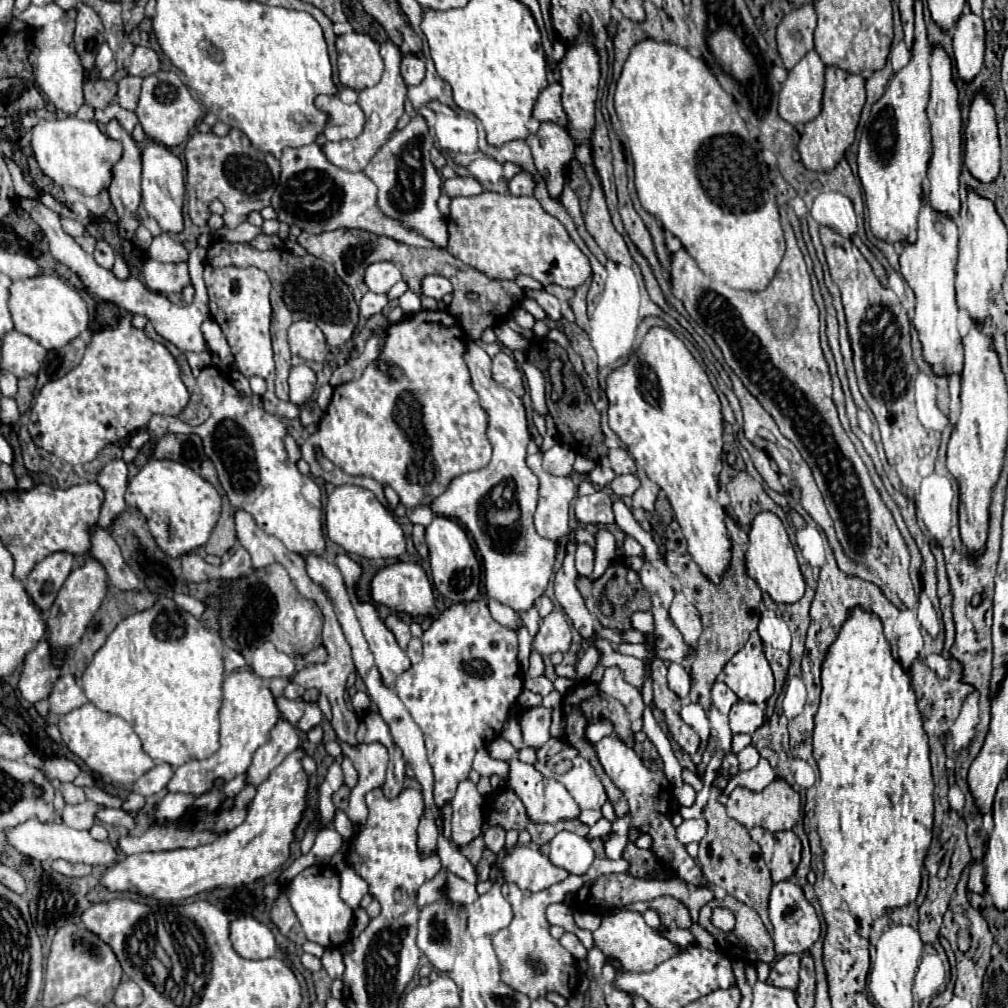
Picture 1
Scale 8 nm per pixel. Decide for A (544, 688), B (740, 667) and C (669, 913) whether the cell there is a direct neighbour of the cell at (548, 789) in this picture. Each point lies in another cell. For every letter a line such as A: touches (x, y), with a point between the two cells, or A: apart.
A: apart
B: apart
C: apart

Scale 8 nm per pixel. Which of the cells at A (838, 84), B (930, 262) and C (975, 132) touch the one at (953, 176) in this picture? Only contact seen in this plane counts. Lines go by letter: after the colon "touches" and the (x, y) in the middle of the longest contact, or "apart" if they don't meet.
A: apart
B: touches (938, 212)
C: touches (962, 159)

